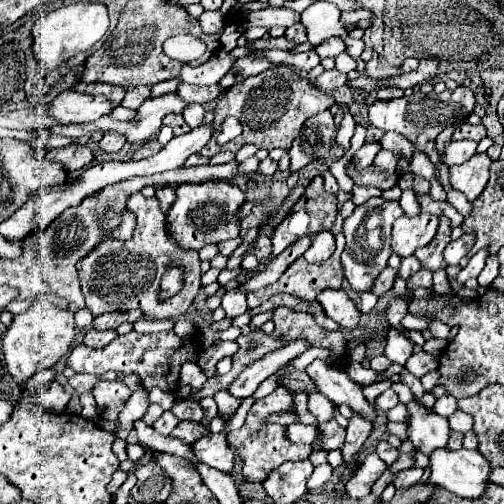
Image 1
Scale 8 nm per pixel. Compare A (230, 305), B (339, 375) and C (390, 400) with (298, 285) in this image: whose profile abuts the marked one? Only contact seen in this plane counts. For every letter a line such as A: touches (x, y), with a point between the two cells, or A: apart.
A: touches (246, 301)
B: apart
C: apart

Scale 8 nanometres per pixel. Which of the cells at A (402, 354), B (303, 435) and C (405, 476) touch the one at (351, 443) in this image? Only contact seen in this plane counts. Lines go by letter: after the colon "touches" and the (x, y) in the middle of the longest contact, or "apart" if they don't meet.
A: apart
B: apart
C: apart

